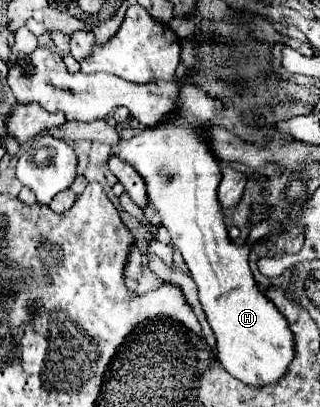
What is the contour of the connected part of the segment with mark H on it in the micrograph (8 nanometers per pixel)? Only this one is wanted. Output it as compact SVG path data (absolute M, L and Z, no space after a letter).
M185 84L177 102L177 118L159 128L145 130L133 140L119 140L111 154L143 174L151 206L161 214L161 224L169 230L173 246L183 254L199 288L199 302L217 336L219 362L241 382L265 386L277 382L291 364L295 354L293 336L289 334L287 320L257 288L247 264L249 248L235 246L223 222L217 200L221 168L219 160L211 156L207 142L203 142L201 130L203 124L215 120L221 108L221 100L209 98L193 84Z

